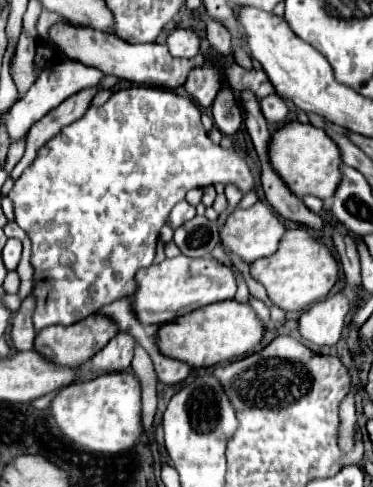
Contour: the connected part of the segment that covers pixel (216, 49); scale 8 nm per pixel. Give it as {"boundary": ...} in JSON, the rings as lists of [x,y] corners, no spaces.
{"boundary":[[[210,19],[206,25],[206,31],[208,31],[208,35],[206,35],[208,43],[212,45],[212,53],[220,53],[220,57],[226,59],[230,55],[230,33],[228,33],[228,29],[222,23]]]}

